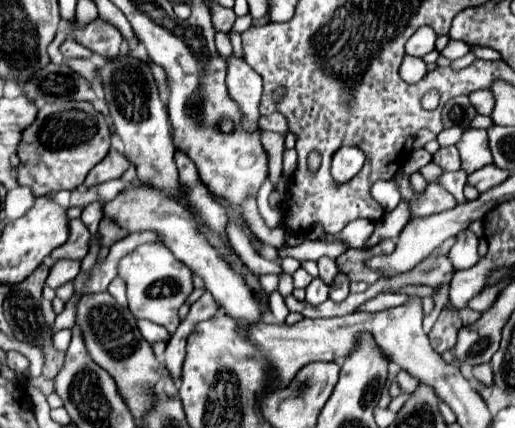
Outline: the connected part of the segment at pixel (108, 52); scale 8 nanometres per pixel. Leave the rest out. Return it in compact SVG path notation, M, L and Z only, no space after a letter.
M95 20L83 30L79 30L75 22L71 26L73 26L71 36L83 46L91 48L93 52L101 54L105 60L115 60L119 56L119 46L123 42L123 36L115 26L105 24L103 20Z

